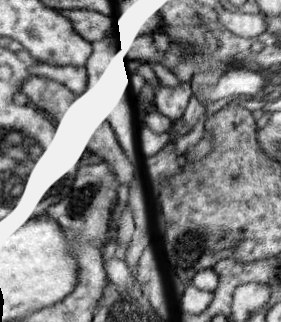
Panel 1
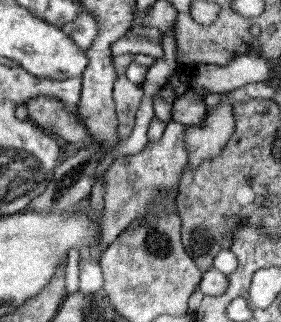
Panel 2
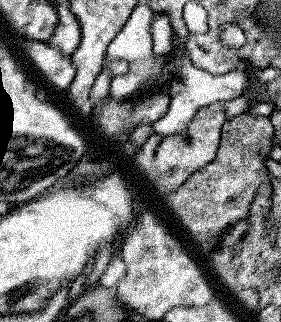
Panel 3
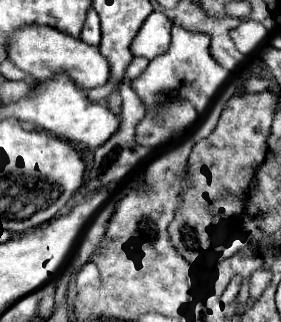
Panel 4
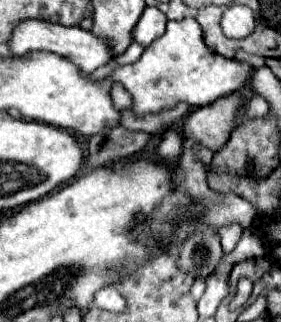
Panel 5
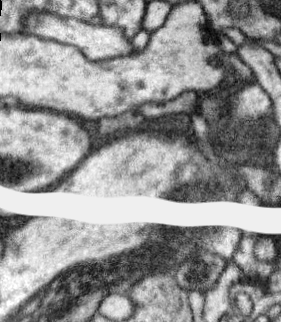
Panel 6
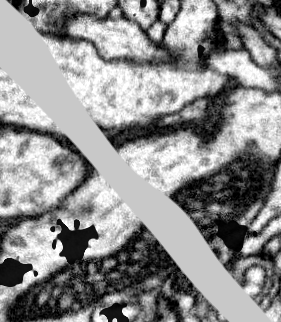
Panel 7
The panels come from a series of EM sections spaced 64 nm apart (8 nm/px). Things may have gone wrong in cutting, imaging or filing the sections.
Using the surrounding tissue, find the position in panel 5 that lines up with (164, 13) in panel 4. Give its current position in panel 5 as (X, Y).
(157, 5)

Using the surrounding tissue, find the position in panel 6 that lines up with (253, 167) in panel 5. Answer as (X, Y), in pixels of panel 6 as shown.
(254, 158)

